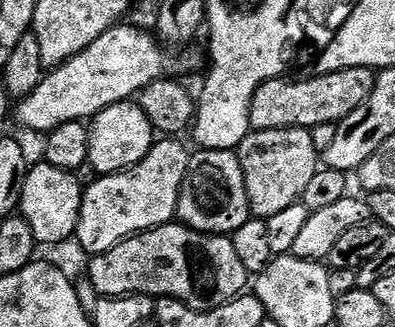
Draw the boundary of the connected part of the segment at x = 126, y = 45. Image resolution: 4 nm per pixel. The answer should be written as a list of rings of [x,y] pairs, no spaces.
[[[119,23],[104,31],[104,35],[100,35],[96,43],[84,47],[80,55],[49,70],[40,87],[17,102],[16,121],[34,133],[49,135],[64,123],[92,119],[104,111],[104,107],[112,107],[112,103],[137,98],[144,87],[163,80],[174,65],[173,59],[166,57],[167,50],[153,32],[145,33],[126,24]]]

